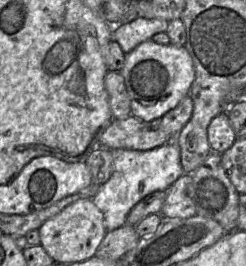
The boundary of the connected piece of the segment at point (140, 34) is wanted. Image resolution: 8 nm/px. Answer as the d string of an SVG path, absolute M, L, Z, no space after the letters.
M137 17L133 21L112 27L112 39L127 54L140 43L150 40L153 35L167 31L168 21Z

